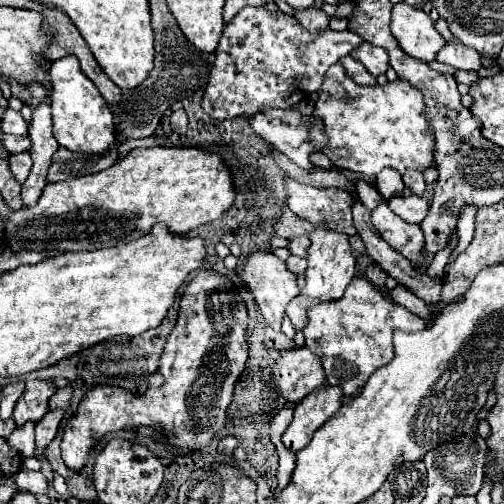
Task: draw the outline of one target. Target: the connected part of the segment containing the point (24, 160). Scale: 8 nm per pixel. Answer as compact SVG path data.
M28 152L12 154L10 160L8 160L8 164L10 164L10 172L14 174L14 178L16 178L20 184L24 184L26 178L28 178L28 174L30 174L30 168L32 168L32 158L30 158L30 154L28 154Z

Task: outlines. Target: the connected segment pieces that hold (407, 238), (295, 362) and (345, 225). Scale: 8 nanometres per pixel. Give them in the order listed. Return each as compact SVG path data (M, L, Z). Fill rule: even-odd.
M378 204L372 210L372 222L378 228L380 236L404 258L424 264L424 234L420 226L408 224L402 218L398 218L388 204Z
M308 348L282 352L272 368L272 378L282 396L290 402L300 402L316 388L324 388L324 368L320 358Z
M292 178L286 182L288 208L302 220L308 220L316 228L342 232L348 236L356 234L352 224L352 196L338 188L312 188Z

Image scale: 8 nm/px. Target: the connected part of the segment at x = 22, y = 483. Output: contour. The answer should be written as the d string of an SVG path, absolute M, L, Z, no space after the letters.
M22 468L16 476L14 482L18 488L32 492L32 494L48 494L48 482L46 476L42 472L34 472L34 470L26 470Z

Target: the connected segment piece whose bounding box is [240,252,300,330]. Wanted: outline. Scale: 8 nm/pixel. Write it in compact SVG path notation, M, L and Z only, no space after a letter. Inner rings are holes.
M254 252L254 254L250 254L246 264L240 268L240 272L242 272L244 280L248 282L250 292L256 296L256 304L258 304L260 312L264 314L268 326L274 328L274 330L280 330L284 310L286 310L288 302L292 298L296 298L296 294L300 294L300 288L296 284L296 274L292 274L286 268L286 262L282 262L278 256L274 256L270 252Z

